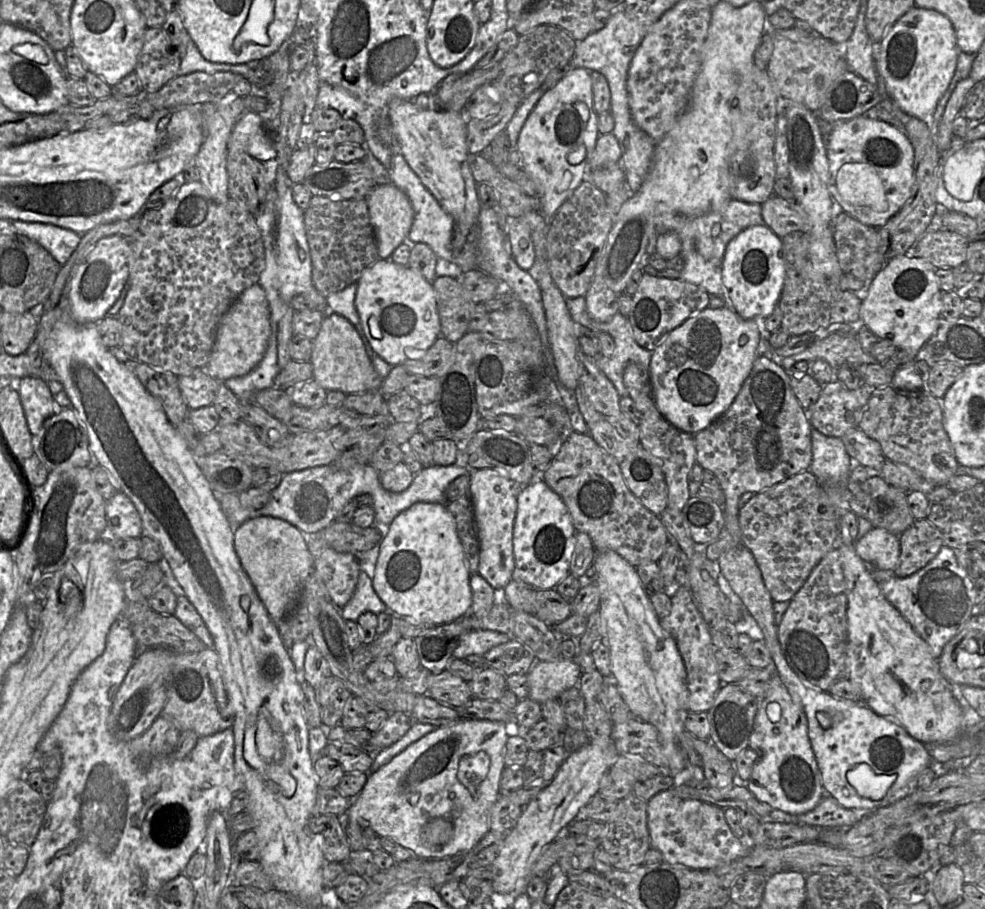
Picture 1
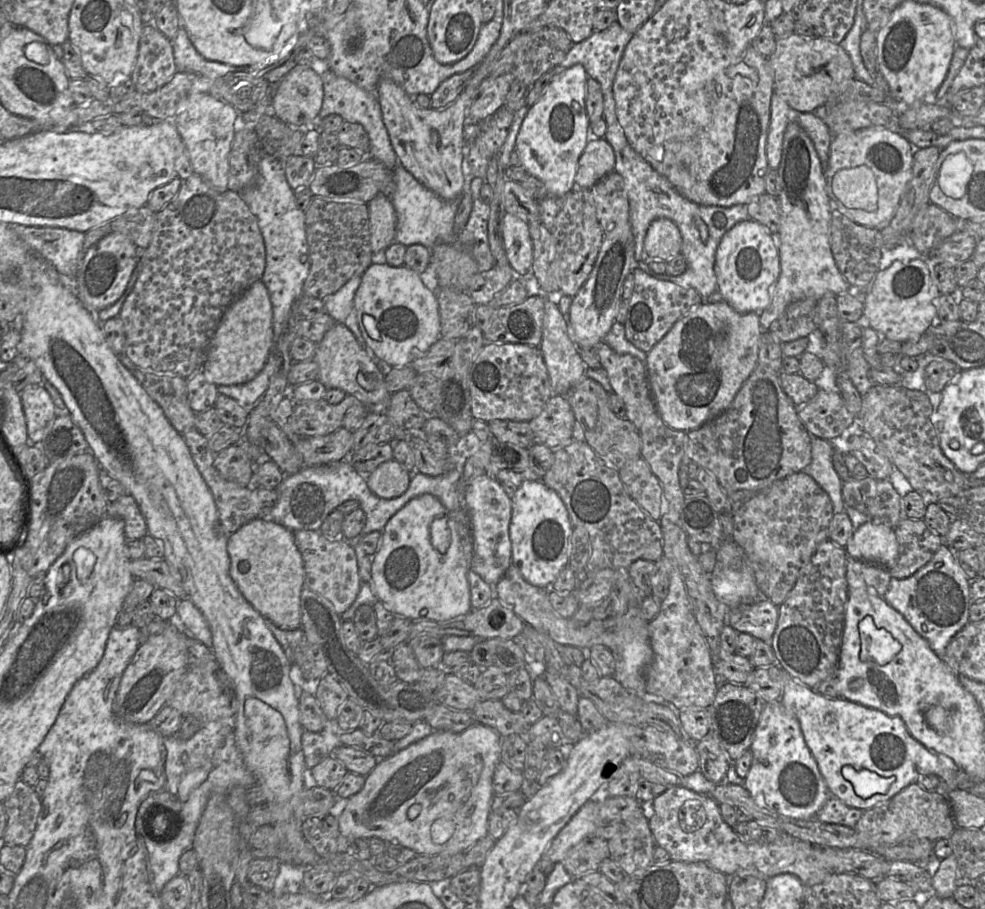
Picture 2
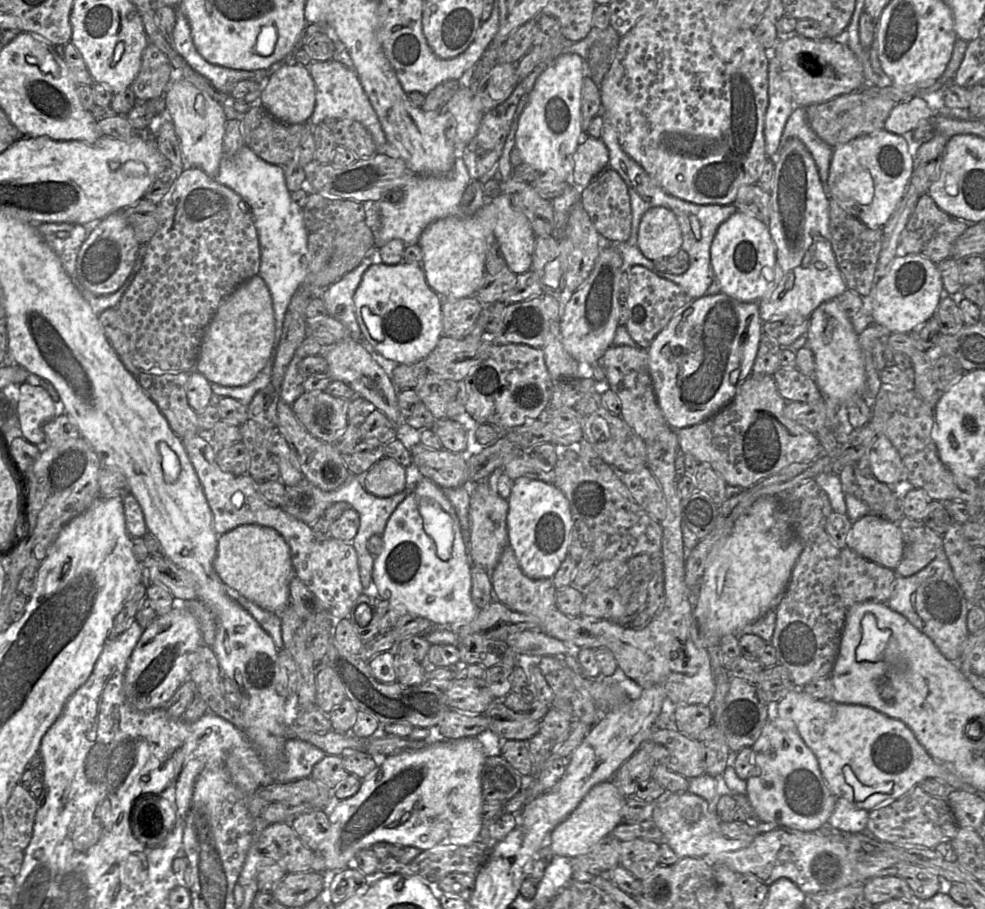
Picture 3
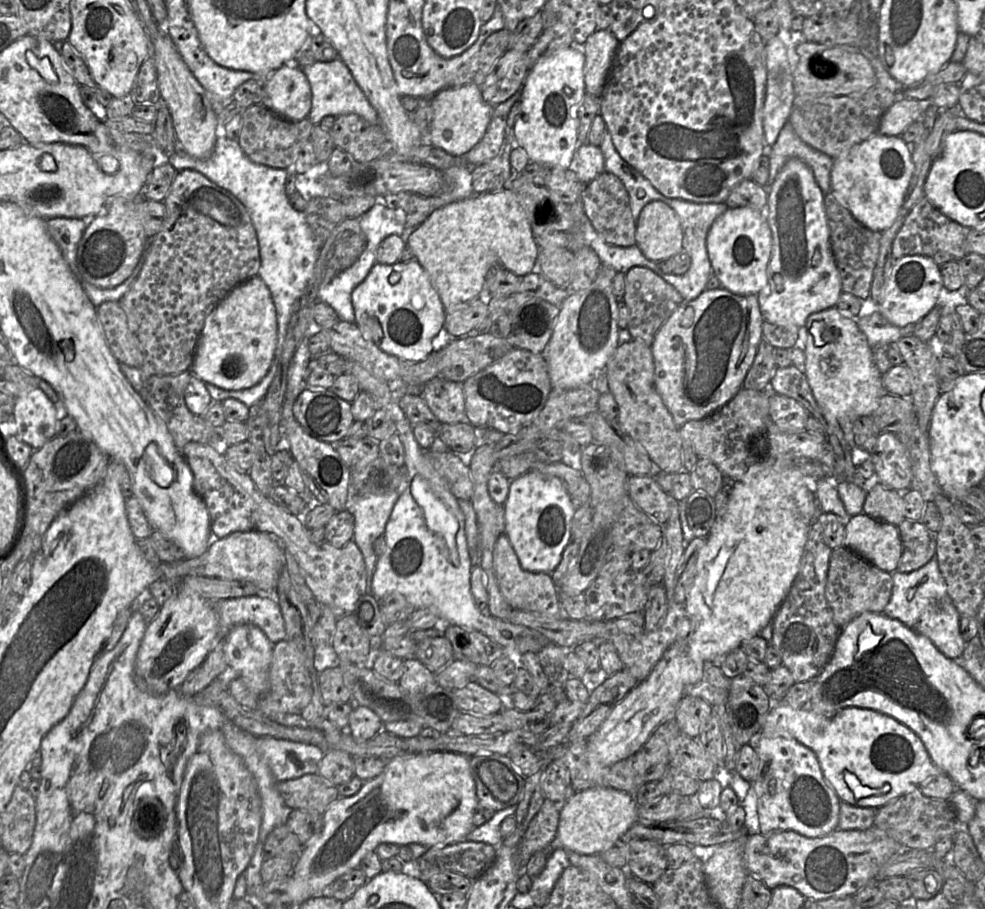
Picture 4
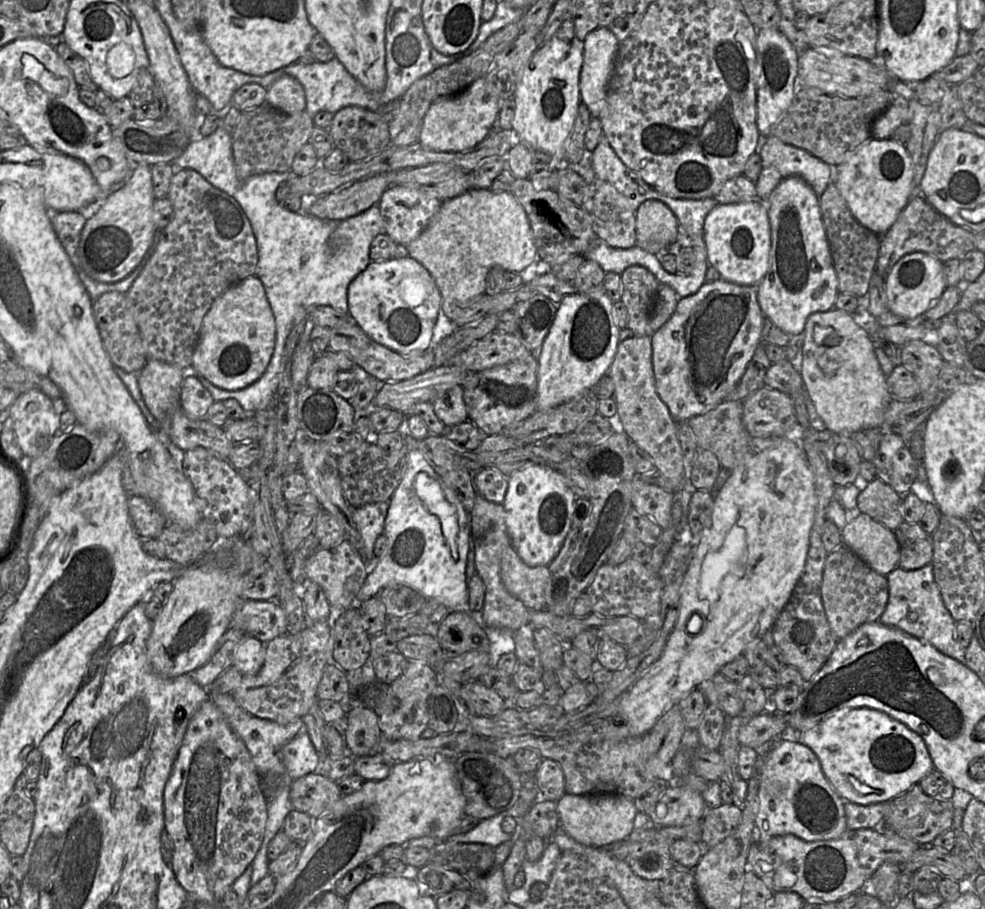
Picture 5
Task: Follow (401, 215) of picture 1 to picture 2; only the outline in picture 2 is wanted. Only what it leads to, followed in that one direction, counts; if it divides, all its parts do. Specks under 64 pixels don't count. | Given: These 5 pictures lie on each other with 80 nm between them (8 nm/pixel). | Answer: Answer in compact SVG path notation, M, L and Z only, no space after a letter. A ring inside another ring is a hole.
M377 194L368 204L371 248L374 254L385 253L386 248L395 241L396 213L391 199Z

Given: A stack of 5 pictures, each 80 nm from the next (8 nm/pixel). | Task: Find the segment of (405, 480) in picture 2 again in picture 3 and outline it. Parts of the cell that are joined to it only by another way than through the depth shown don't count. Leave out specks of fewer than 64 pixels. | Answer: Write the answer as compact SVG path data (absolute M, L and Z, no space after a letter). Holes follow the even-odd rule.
M383 457L366 472L364 488L379 497L393 496L406 488L406 469L395 460Z

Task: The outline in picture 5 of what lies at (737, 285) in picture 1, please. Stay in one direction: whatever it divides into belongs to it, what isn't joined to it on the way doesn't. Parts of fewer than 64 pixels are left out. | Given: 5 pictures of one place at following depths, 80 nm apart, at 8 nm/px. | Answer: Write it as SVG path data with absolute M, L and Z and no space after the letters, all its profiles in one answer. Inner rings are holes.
M761 201L735 204L717 204L706 216L703 238L708 263L721 275L721 278L742 286L757 286L764 278L769 264L770 223L766 203Z

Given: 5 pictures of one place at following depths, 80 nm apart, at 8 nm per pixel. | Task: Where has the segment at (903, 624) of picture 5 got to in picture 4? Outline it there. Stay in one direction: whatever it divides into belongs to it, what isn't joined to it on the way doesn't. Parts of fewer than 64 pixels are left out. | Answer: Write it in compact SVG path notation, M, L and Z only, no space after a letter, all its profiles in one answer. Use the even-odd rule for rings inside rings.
M936 555L915 571L903 573L897 570L893 572L892 579L892 596L883 614L927 636L946 657L955 661L961 658L967 644L960 634L961 616L947 592L947 585L939 570Z

